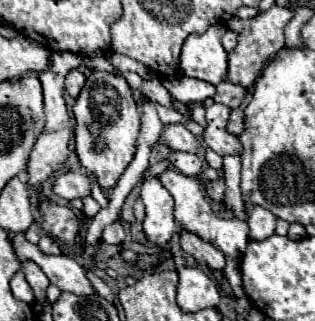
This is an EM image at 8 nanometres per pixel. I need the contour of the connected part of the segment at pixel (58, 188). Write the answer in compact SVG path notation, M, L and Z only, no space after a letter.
M63 173L59 177L55 177L53 181L53 193L57 197L63 197L63 199L75 199L75 197L85 197L91 193L91 187L89 187L91 179L87 175L81 175L81 173Z

